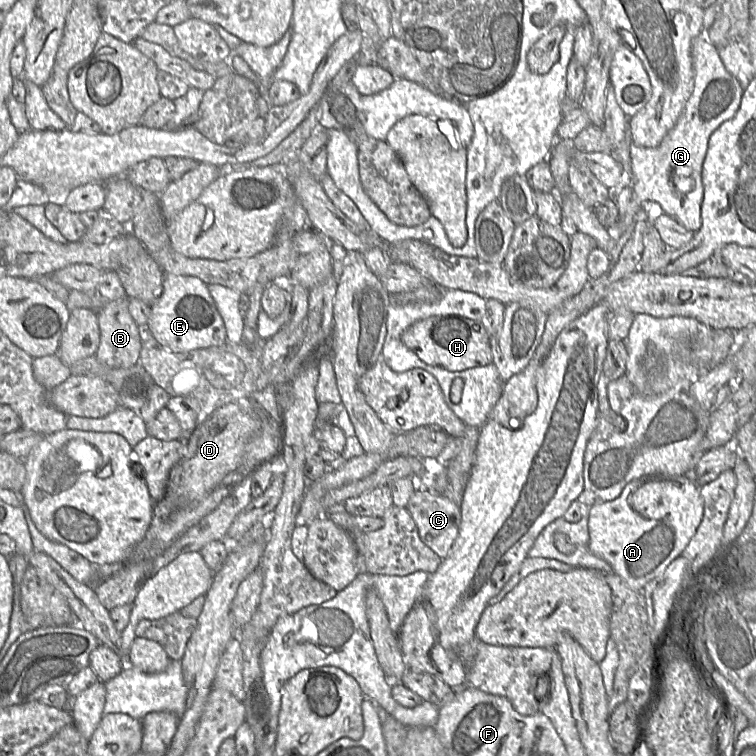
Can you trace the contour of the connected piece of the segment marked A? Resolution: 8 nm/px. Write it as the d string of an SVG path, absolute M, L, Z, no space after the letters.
M691 475L642 477L629 482L617 498L588 508L589 551L606 561L631 589L642 591L648 582L661 576L667 566L682 555L699 527L704 511L700 487Z

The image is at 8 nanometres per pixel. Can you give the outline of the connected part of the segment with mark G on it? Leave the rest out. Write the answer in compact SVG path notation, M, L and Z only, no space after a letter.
M704 32L703 34L701 34L700 36L698 36L694 41L693 41L693 44L692 44L692 59L693 59L693 68L694 68L694 86L693 86L693 90L692 90L692 93L691 95L689 96L687 102L686 102L686 105L685 105L685 108L683 110L683 113L682 115L680 116L680 118L678 119L678 121L676 122L676 124L674 125L674 127L667 133L667 135L664 137L664 139L661 141L661 143L654 147L654 148L643 148L643 147L639 147L638 145L634 144L632 142L632 137L631 137L631 143L630 143L630 158L631 158L631 169L632 169L632 175L633 175L633 183L632 183L632 192L634 193L634 196L636 196L636 200L641 204L641 205L648 205L649 208L653 209L653 213L657 212L657 211L661 211L661 212L664 212L666 213L667 215L675 218L681 225L683 225L687 230L691 231L692 233L698 231L700 228L701 228L701 225L702 225L702 219L701 219L701 205L702 205L702 201L703 201L703 196L704 196L704 186L703 186L703 183L702 183L702 166L703 166L703 162L704 162L704 159L705 159L705 156L706 156L706 153L707 153L707 149L708 149L708 142L709 142L709 138L710 136L712 135L712 133L725 121L731 119L735 114L736 112L738 111L739 109L739 106L740 106L740 103L741 103L741 100L742 100L742 97L743 97L743 88L742 86L740 85L740 83L738 82L738 80L732 75L729 73L729 71L726 69L726 67L724 66L723 64L723 61L721 60L720 56L719 56L719 53L716 49L716 47L709 41L709 39L705 36Z

